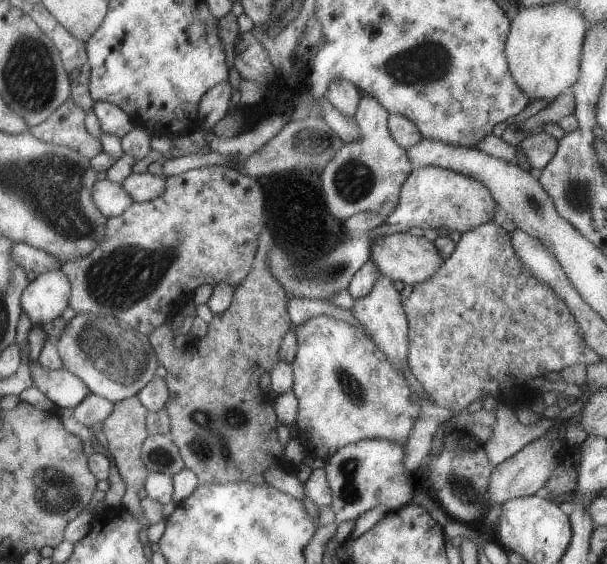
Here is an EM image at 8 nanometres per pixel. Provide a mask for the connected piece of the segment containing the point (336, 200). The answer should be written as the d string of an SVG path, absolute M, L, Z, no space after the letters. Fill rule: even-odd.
M362 94L358 111L354 115L360 137L358 141L345 143L324 168L321 180L325 201L334 214L345 215L368 211L378 215L390 215L400 201L400 192L405 179L412 173L407 151L398 145L388 127L389 111L372 95Z

